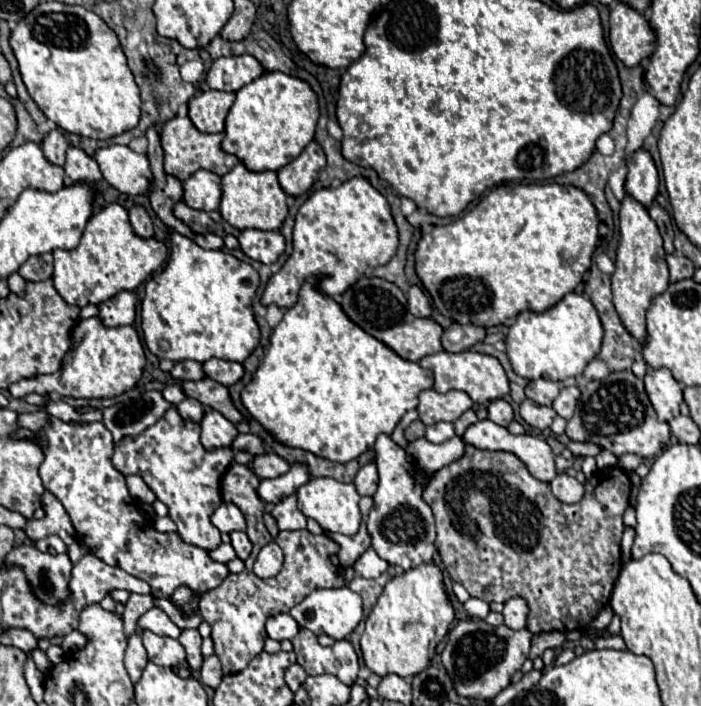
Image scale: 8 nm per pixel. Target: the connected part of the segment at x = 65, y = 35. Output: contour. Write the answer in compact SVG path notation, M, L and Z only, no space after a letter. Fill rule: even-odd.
M43 1L17 23L11 47L29 95L59 129L91 139L111 139L139 123L139 87L115 31L97 13L81 5Z

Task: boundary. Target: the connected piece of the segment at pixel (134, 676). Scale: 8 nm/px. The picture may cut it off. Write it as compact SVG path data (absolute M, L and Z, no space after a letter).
M135 631L129 637L129 645L127 645L127 651L125 651L125 667L127 667L131 681L137 681L141 677L141 671L145 669L145 665L147 665L147 651L141 643L139 631Z

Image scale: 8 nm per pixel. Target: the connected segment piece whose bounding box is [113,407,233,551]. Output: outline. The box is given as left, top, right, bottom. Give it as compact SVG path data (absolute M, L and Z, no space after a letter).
M171 407L165 413L165 417L161 417L155 425L145 429L139 437L127 437L127 441L117 441L115 453L113 453L113 465L123 475L139 475L149 485L149 489L157 495L157 499L169 507L169 517L177 525L177 533L181 535L181 539L185 543L211 551L221 543L219 529L215 529L215 525L211 525L211 513L223 503L221 477L223 477L225 469L233 463L233 451L231 449L207 451L207 449L203 449L199 435L201 435L201 425L195 421L185 421L177 413L177 409Z

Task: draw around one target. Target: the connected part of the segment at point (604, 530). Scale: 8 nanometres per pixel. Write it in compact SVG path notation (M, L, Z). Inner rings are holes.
M467 445L461 459L445 465L443 469L433 473L433 477L427 483L427 489L423 491L423 501L427 501L427 505L431 505L431 511L435 515L435 527L437 527L435 545L437 545L437 551L441 555L441 561L443 561L443 565L447 569L447 573L449 573L449 577L453 581L461 583L469 591L471 597L479 597L479 599L483 599L487 603L491 603L491 601L505 603L507 599L511 599L515 595L523 597L527 601L529 609L531 609L529 619L527 619L527 629L531 633L543 633L543 631L567 633L567 631L585 631L591 625L591 621L597 617L597 613L609 603L613 585L615 585L615 581L619 577L619 571L621 571L621 547L619 547L619 543L621 543L621 535L623 535L623 513L629 507L629 491L631 491L631 481L629 481L627 473L623 469L619 469L619 467L609 467L609 469L595 471L585 481L585 497L581 499L581 503L567 505L567 503L561 503L551 493L549 483L535 479L527 471L523 461L519 457L515 457L513 453L507 453L507 451L481 451L481 449L473 447L473 445Z

